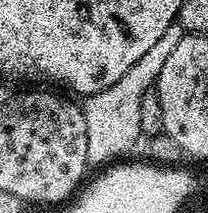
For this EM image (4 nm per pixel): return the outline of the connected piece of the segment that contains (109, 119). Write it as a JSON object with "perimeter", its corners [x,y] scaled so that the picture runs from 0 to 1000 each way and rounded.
{"perimeter":[[[841,103],[813,117],[788,169],[769,169],[615,338],[596,338],[606,385],[567,385],[548,404],[500,413],[500,432],[438,441],[409,465],[394,521],[404,526],[404,582],[423,582],[423,751],[433,779],[490,789],[514,770],[563,765],[601,746],[606,723],[644,681],[659,676],[663,648],[688,643],[673,601],[673,554],[644,554],[644,479],[673,479],[692,432],[712,432],[760,380],[769,319],[788,319],[788,282],[827,263],[846,207],[865,207],[880,183],[889,141],[875,117]]]}

